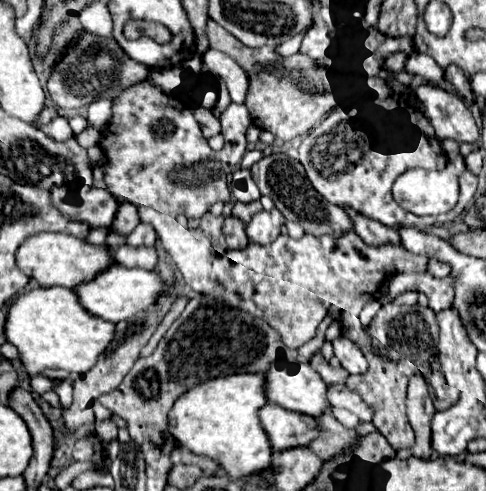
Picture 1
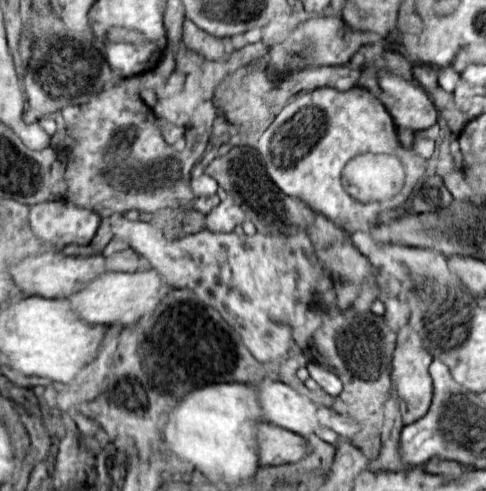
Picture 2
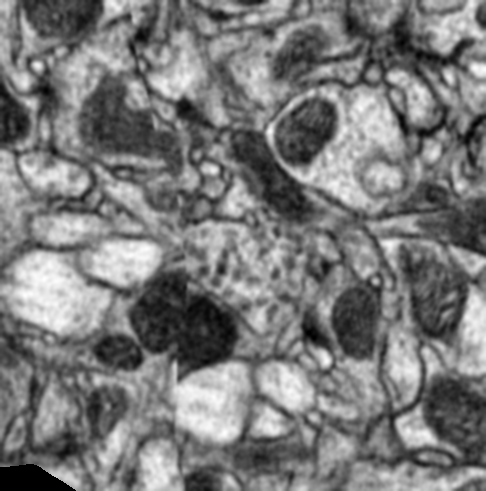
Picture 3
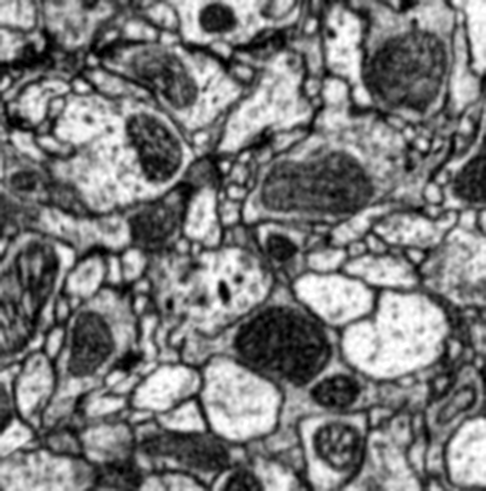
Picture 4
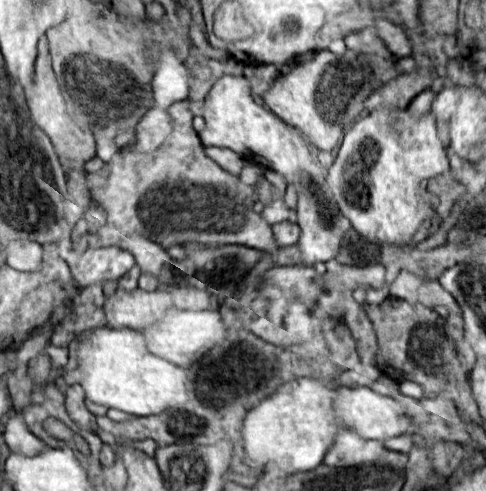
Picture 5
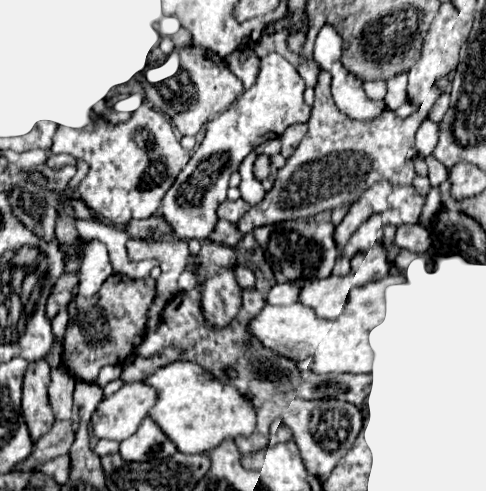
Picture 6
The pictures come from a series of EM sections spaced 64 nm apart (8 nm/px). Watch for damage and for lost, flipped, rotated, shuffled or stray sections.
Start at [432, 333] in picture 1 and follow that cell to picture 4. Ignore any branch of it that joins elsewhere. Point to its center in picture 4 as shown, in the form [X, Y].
[102, 335]

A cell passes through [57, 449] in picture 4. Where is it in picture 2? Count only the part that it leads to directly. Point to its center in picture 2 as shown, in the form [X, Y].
[390, 457]

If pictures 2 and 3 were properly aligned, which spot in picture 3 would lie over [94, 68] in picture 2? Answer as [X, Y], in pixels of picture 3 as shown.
[87, 8]

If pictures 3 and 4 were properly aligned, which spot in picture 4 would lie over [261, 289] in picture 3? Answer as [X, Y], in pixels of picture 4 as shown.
[183, 320]

